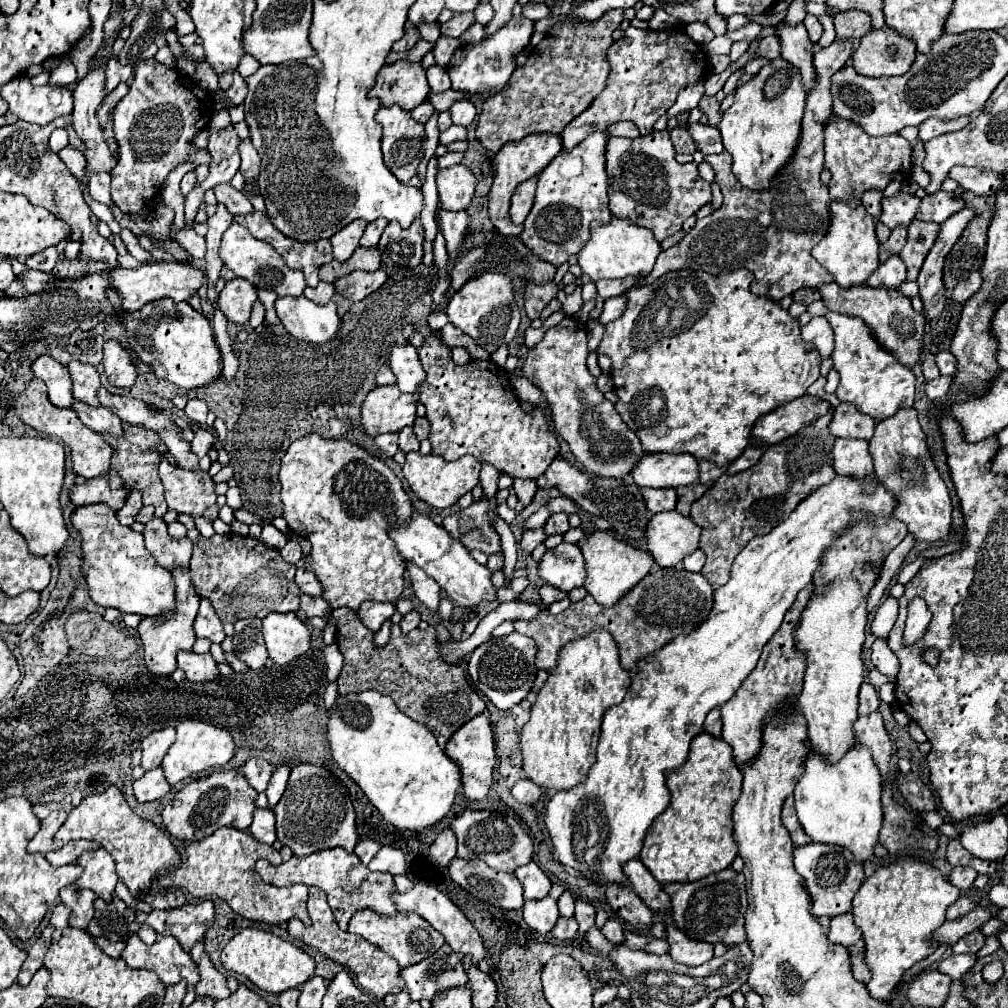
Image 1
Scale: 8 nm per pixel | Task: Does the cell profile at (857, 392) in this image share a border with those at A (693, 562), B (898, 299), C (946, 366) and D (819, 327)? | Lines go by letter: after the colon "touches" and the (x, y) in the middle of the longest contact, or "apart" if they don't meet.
A: apart
B: touches (873, 336)
C: apart
D: touches (833, 334)

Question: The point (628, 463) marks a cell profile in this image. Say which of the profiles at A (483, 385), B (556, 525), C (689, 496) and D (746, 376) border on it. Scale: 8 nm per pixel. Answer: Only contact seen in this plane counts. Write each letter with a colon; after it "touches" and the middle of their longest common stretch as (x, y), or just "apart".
A: touches (551, 426)
B: apart
C: apart
D: touches (630, 428)

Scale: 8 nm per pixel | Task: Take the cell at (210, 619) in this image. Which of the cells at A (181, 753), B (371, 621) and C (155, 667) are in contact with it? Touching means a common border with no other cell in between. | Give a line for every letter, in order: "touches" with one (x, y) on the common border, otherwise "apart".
A: apart
B: apart
C: touches (195, 617)

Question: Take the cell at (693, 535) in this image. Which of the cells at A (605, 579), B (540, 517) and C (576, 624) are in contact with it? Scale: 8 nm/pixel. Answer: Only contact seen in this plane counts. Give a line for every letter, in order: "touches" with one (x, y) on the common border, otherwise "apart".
A: touches (651, 555)
B: apart
C: touches (671, 566)

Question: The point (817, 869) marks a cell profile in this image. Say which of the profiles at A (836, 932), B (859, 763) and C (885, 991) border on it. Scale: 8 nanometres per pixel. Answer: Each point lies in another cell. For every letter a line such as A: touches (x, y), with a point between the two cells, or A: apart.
A: touches (840, 914)
B: touches (842, 847)
C: touches (854, 895)

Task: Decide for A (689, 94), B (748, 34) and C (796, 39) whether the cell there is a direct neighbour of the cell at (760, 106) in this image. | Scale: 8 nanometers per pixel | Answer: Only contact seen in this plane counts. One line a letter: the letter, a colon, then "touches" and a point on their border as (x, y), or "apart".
A: apart
B: apart
C: touches (798, 73)

